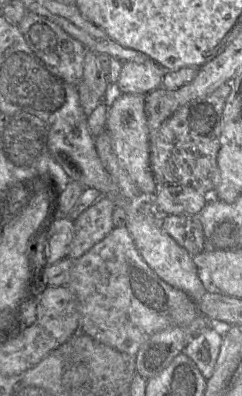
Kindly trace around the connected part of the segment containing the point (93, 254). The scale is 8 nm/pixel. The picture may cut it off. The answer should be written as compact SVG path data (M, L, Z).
M125 226L114 227L100 242L74 260L67 287L73 293L81 316L80 332L121 353L136 356L140 346L153 334L181 326L200 333L210 321L200 314L197 304L183 291L164 282L145 262Z

